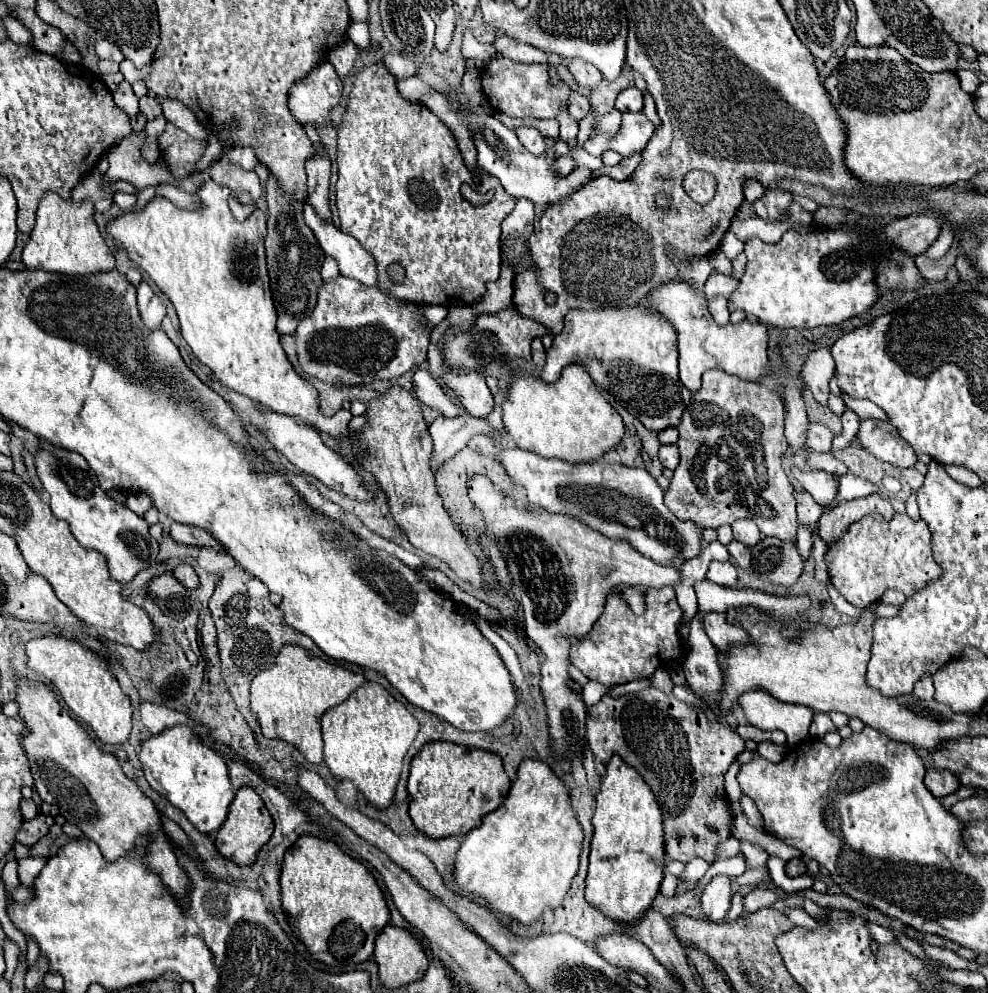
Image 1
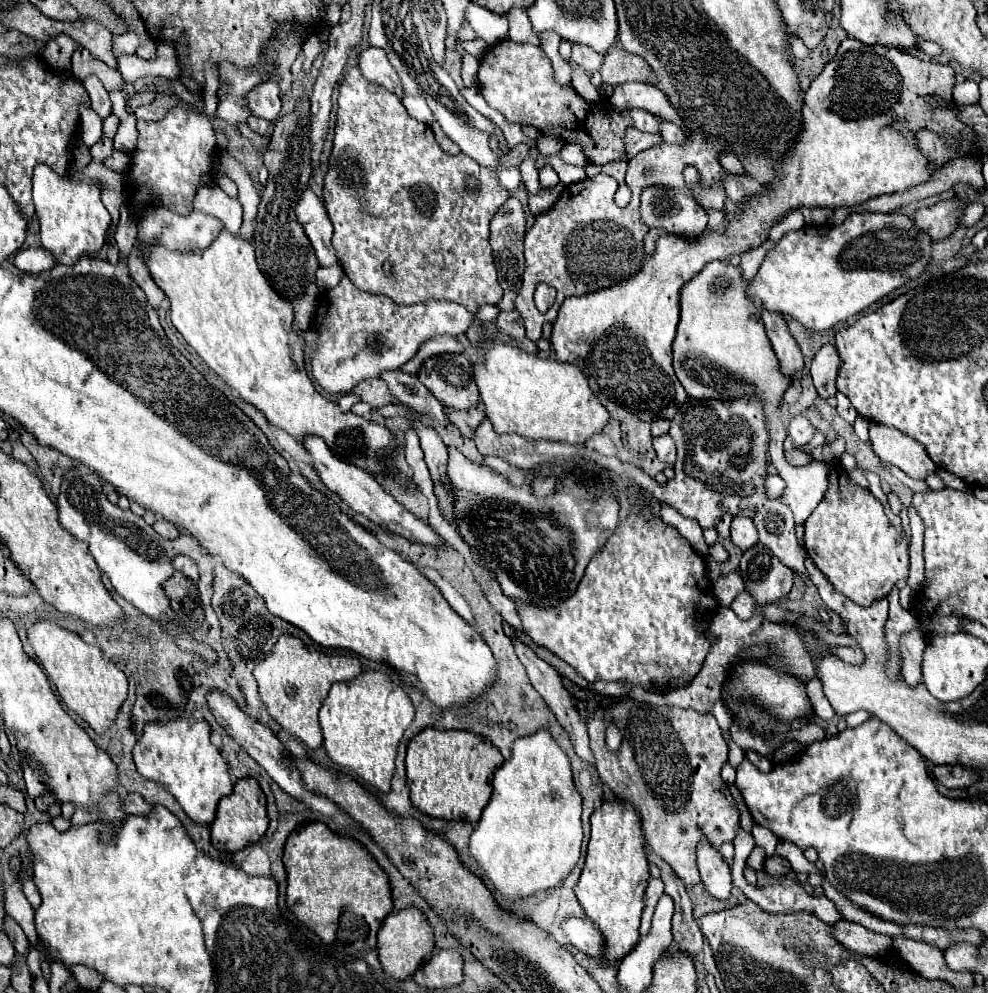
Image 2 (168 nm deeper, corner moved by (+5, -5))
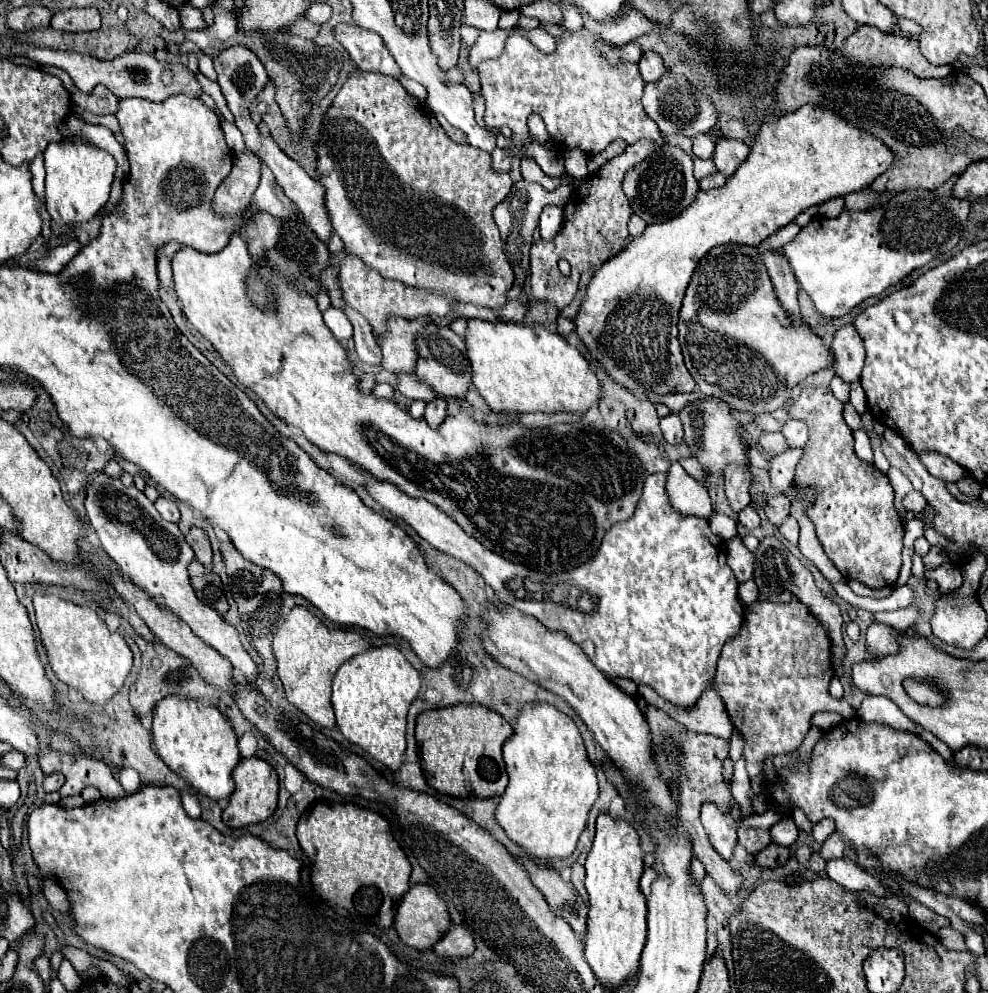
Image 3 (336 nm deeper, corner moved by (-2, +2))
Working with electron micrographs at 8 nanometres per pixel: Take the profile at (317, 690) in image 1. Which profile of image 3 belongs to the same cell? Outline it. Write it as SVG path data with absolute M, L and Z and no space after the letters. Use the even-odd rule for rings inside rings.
M295 605L279 631L273 637L273 653L277 659L277 673L283 681L287 701L301 709L321 727L335 727L331 707L331 679L343 661L369 649L369 641L349 629L329 629L307 607Z

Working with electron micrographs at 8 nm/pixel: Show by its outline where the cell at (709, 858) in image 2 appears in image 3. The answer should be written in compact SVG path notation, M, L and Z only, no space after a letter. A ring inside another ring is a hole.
M711 801L701 805L701 823L709 835L709 841L727 861L733 857L733 847L737 843L737 827L727 815Z

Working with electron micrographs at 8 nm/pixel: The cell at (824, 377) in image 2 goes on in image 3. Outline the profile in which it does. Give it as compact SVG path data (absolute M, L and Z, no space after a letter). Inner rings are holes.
M853 323L841 327L835 333L831 349L835 353L835 373L847 383L859 381L865 361L865 347Z

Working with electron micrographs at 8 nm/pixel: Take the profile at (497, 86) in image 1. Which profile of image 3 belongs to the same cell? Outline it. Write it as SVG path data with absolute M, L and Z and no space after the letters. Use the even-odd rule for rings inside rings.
M561 27L561 37L557 39L557 49L553 53L543 53L527 37L513 33L499 59L485 59L477 65L481 95L487 105L483 121L491 129L507 125L513 131L511 141L523 145L531 139L527 117L539 113L557 147L577 147L589 157L601 153L613 139L625 139L627 143L647 139L663 145L659 127L647 117L641 105L645 81L639 77L637 65L611 65L599 53L599 45L615 47L585 27L579 31Z

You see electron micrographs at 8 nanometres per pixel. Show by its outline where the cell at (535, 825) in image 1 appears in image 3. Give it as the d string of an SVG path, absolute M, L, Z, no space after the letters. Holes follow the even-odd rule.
M537 701L529 703L519 711L515 731L503 745L503 759L507 763L509 785L501 795L497 807L497 821L505 829L505 833L519 843L527 855L537 861L549 861L553 857L567 857L575 851L579 835L585 829L589 809L599 797L597 785L597 767L589 761L581 731L571 717L561 713L549 703Z

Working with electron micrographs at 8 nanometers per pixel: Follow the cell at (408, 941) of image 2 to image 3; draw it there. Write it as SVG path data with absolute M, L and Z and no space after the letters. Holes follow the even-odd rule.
M415 883L401 899L401 905L395 915L395 927L405 945L423 951L423 949L431 949L447 933L447 929L451 927L451 917L449 917L445 901L439 897L433 885Z

